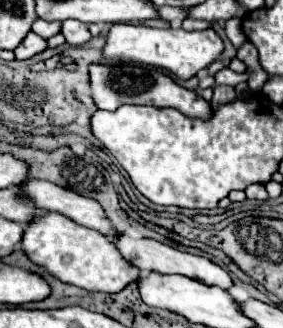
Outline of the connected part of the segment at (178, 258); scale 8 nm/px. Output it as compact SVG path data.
M122 235L116 241L116 247L122 253L122 257L130 259L130 263L136 265L142 273L156 271L156 273L162 273L162 275L184 275L184 277L190 277L190 279L198 279L200 283L206 283L206 285L218 285L222 289L230 289L234 285L232 279L230 279L230 275L222 267L218 267L216 263L212 263L210 259L178 251L178 249L168 247L164 243L158 243L154 239L132 239L128 235Z

